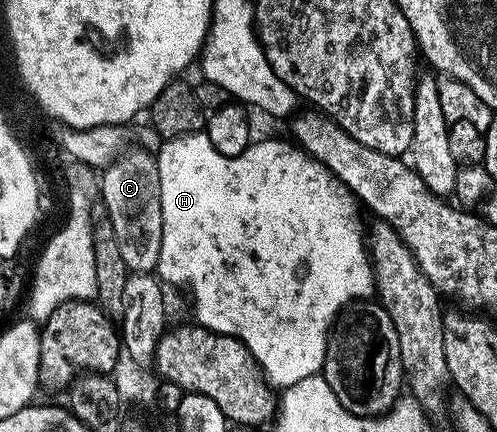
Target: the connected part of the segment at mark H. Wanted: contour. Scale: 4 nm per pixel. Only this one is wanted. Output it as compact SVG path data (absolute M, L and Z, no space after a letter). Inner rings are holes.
M196 133L168 138L157 151L161 177L161 257L157 268L158 278L167 285L172 283L175 287L191 287L191 303L199 318L196 319L198 326L240 339L263 368L267 382L275 389L297 385L297 381L305 381L305 377L320 374L335 320L352 301L367 301L376 294L375 268L371 253L367 250L365 223L363 227L359 220L360 208L356 200L322 163L315 162L298 146L288 143L282 143L279 139L263 139L260 143L259 140L252 142L239 155L223 155L216 140L211 140L207 133Z

